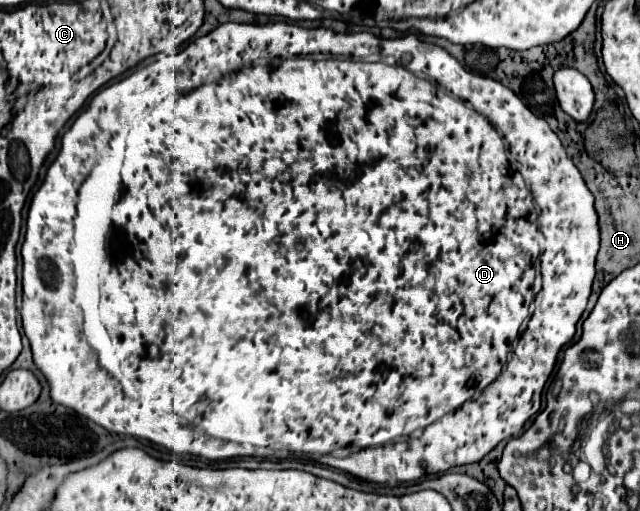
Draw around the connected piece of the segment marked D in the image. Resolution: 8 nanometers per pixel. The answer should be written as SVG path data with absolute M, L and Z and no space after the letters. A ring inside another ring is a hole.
M276 21L276 23L266 23L266 25L252 25L252 23L222 23L222 25L218 25L218 27L216 27L216 29L214 29L214 31L210 31L210 33L208 33L208 35L204 35L204 37L198 37L198 39L194 39L194 41L192 41L192 43L188 43L188 47L186 47L186 49L182 49L182 51L180 51L180 53L174 53L174 55L164 55L164 53L160 53L160 55L156 55L156 57L154 57L154 59L152 59L152 61L150 61L150 63L148 63L148 65L144 65L144 67L140 67L140 69L138 69L138 71L134 71L134 73L132 73L132 75L128 75L128 77L124 77L124 79L122 79L122 81L118 81L118 83L112 83L112 85L110 85L110 87L106 87L106 89L102 89L102 91L100 91L100 93L98 93L98 95L96 95L96 97L94 97L94 99L92 99L92 101L90 101L90 105L88 105L88 107L86 107L86 109L84 109L84 111L82 111L82 115L78 115L78 119L76 119L76 121L74 121L74 123L72 123L72 127L70 127L70 129L68 129L68 131L66 131L66 133L64 133L64 135L62 135L62 147L60 147L60 153L58 153L58 157L56 157L56 159L54 159L54 163L52 163L52 165L50 165L50 167L48 167L48 171L46 171L46 177L44 177L44 183L42 183L42 185L40 185L40 189L38 189L38 191L36 191L36 193L34 193L34 197L32 197L32 201L30 201L30 209L28 209L28 219L26 219L26 241L24 241L24 243L22 243L22 259L24 259L24 265L22 265L22 277L24 277L24 279L22 279L22 285L24 285L24 293L22 293L22 327L24 327L24 333L26 333L26 337L28 337L28 341L30 341L30 345L32 345L32 353L34 353L34 363L36 363L36 367L38 367L38 369L40 369L40 371L42 371L42 375L44 375L44 377L46 377L46 381L48 381L48 383L50 383L50 397L52 397L52 401L54 401L54 403L58 403L58 405L64 405L64 407L68 407L68 409L74 409L74 411L76 411L76 413L80 413L80 415L84 415L84 417L88 417L88 419L92 419L92 421L94 421L94 423L98 423L98 425L102 425L102 427L104 427L104 429L108 429L108 431L114 431L114 433L122 433L122 435L132 435L132 437L138 437L138 439L148 439L148 441L152 441L152 443L153 443L153 444L156 444L156 445L160 445L160 446L162 446L162 447L164 447L164 448L166 448L166 449L167 449L167 450L168 450L168 451L170 451L170 452L171 452L171 453L173 453L173 454L175 454L175 455L177 455L177 456L178 456L178 457L180 457L180 458L181 458L181 459L187 459L187 458L190 458L190 457L194 457L194 456L196 456L196 457L202 457L202 458L203 458L203 457L204 457L204 459L209 459L209 460L214 460L214 461L218 461L218 460L229 460L229 459L235 459L235 458L244 458L244 457L255 457L255 458L257 458L257 459L260 459L260 460L261 460L261 459L270 459L270 458L271 458L271 459L273 459L273 460L277 460L277 459L278 459L278 460L282 460L282 459L286 459L286 458L287 458L287 459L296 459L296 458L297 458L297 457L298 457L298 458L302 458L302 457L303 457L303 459L306 459L306 460L307 460L307 461L308 461L308 460L309 460L309 461L310 461L310 462L315 462L315 463L322 463L322 464L323 464L323 463L324 463L324 465L328 465L328 467L334 467L334 469L338 469L338 471L344 471L344 473L350 473L350 475L354 475L354 477L358 477L358 479L364 479L364 481L374 481L374 483L406 483L406 481L418 481L418 479L420 479L420 477L424 477L424 475L436 475L436 473L442 473L442 471L446 471L446 469L450 469L450 467L454 467L454 465L468 465L468 463L476 463L476 461L480 461L480 459L482 459L482 457L484 457L484 455L486 455L486 453L490 453L490 451L492 451L492 449L494 449L494 447L496 447L496 445L498 445L498 443L500 443L500 441L502 441L502 439L506 439L506 437L516 437L516 435L520 435L520 431L522 431L522 427L524 427L524 423L526 423L526 421L528 421L528 419L530 419L530 417L532 417L532 415L534 415L534 413L536 413L536 411L538 411L538 409L540 409L540 395L542 395L542 389L544 389L544 385L546 385L546 381L548 381L548 377L550 377L550 373L552 373L552 369L554 369L554 363L556 363L556 357L558 357L558 353L560 353L560 349L562 349L562 347L564 347L564 345L568 345L568 343L570 343L570 341L572 341L572 337L574 337L574 331L576 331L576 323L578 323L578 319L580 319L580 317L582 317L582 313L584 313L584 309L586 309L586 301L588 301L588 295L590 295L590 291L592 291L592 281L594 281L594 261L596 261L596 253L598 253L598 243L600 243L600 237L598 237L598 215L596 215L596 211L594 211L594 197L592 197L592 193L590 193L590 191L588 191L588 187L586 187L586 183L584 183L584 179L582 179L582 175L580 175L580 171L578 171L578 169L576 169L576 165L574 165L574 163L572 163L572 161L570 161L570 159L568 159L568 155L566 155L566 151L564 151L564 147L562 147L562 143L560 143L560 139L558 139L558 135L556 135L556 133L554 133L554 131L552 131L552 129L550 129L550 127L548 127L548 123L546 123L546 121L544 121L544 119L542 119L542 117L536 117L536 115L534 115L534 113L532 113L532 111L530 111L530 109L528 109L528 107L526 107L526 105L524 105L524 103L522 103L522 101L520 101L520 99L518 99L518 97L516 97L516 95L514 95L514 91L510 91L510 89L508 89L508 87L506 87L506 85L502 85L502 83L500 83L500 81L494 81L494 79L490 79L490 77L482 77L482 75L476 75L476 73L470 73L470 71L466 71L466 69L464 69L464 67L462 67L462 65L460 65L460 63L458 63L458 61L456 61L456 59L454 59L454 57L452 57L452 55L450 55L450 53L448 53L448 51L446 51L446 49L442 49L442 47L438 47L438 45L432 45L432 43L426 43L426 41L420 41L420 39L418 39L418 37L416 37L416 35L414 35L414 33L408 33L408 35L404 35L404 37L394 37L394 38L392 38L392 39L385 39L385 38L381 38L381 37L379 37L379 36L375 36L375 35L373 35L373 34L372 34L372 33L370 33L370 32L367 32L367 31L363 31L363 32L356 32L356 33L353 33L353 32L351 32L351 33L334 33L334 31L330 31L330 29L324 29L324 27L318 27L318 29L302 29L302 27L298 27L298 25L288 25L288 23L284 23L284 21ZM314 53L324 53L324 55L330 55L330 57L326 57L326 59L312 59L312 57L308 57L308 55L314 55ZM122 125L126 125L126 183L122 183L122 191L120 191L120 199L118 199L118 201L116 201L116 205L114 205L114 209L112 209L112 225L114 225L114 227L112 227L112 235L110 235L110 241L112 241L112 243L114 243L114 251L112 251L112 253L110 253L110 271L108 271L108 273L106 273L106 301L92 301L92 303L90 303L90 307L86 307L86 313L84 313L84 315L80 315L80 313L76 313L76 305L78 305L78 303L76 303L76 301L74 301L74 283L72 283L72 261L70 261L70 247L72 247L72 215L74 215L74 209L76 209L76 195L78 195L78 185L80 185L80 183L82 183L82 181L84 181L84 179L86 179L86 173L90 173L90 169L92 169L92 167L86 167L86 163L92 163L92 159L94 159L94 157L96 157L96 145L94 145L94 143L96 143L96 137L98 137L98 135L102 135L102 129L114 129L114 131L116 131L116 129L120 129L120 127L122 127ZM502 137L504 137L504 139L506 139L506 141L508 141L508 151L510 151L510 159L512 159L512 161L516 161L516 167L518 167L518 169L516 169L516 167L514 167L514 163L512 163L512 161L510 161L510 159L508 159L508 155L506 155L506 145L504 145L504 139L502 139ZM532 197L534 197L534 203L536 203L536 207L538 207L538 209L540 209L540 211L538 211L538 227L540 227L540 231L542 231L542 233L544 233L544 237L546 237L546 251L544 251L544 253L542 253L542 257L540 257L540 261L542 261L542 263L540 263L540 267L542 267L542 291L540 291L540 293L538 293L538 295L535 295L535 300L534 300L534 303L535 303L535 305L536 305L536 311L534 311L534 315L532 315L532 317L530 317L530 321L528 321L528 327L526 327L526 331L524 331L524 333L522 333L522 335L520 335L520 339L518 339L518 345L516 345L516 349L514 349L514 351L512 351L512 359L510 359L510 361L508 361L508 365L506 365L506 369L504 369L504 371L502 371L502 363L506 363L506 355L508 355L508 351L510 351L510 343L512 343L512 341L514 341L514 339L516 339L516 335L518 335L518 327L520 327L520 325L522 325L522 321L524 321L524 319L526 319L526 315L528 315L528 305L530 305L530 301L532 301L532 299L534 299L534 293L532 293L532 285L534 285L534 277L536 277L536 271L534 271L534 265L532 265L532 259L534 259L534 257L538 257L538 255L540 255L540 247L538 247L538 227L536 227L536 209L534 209L534 203L532 203Z

